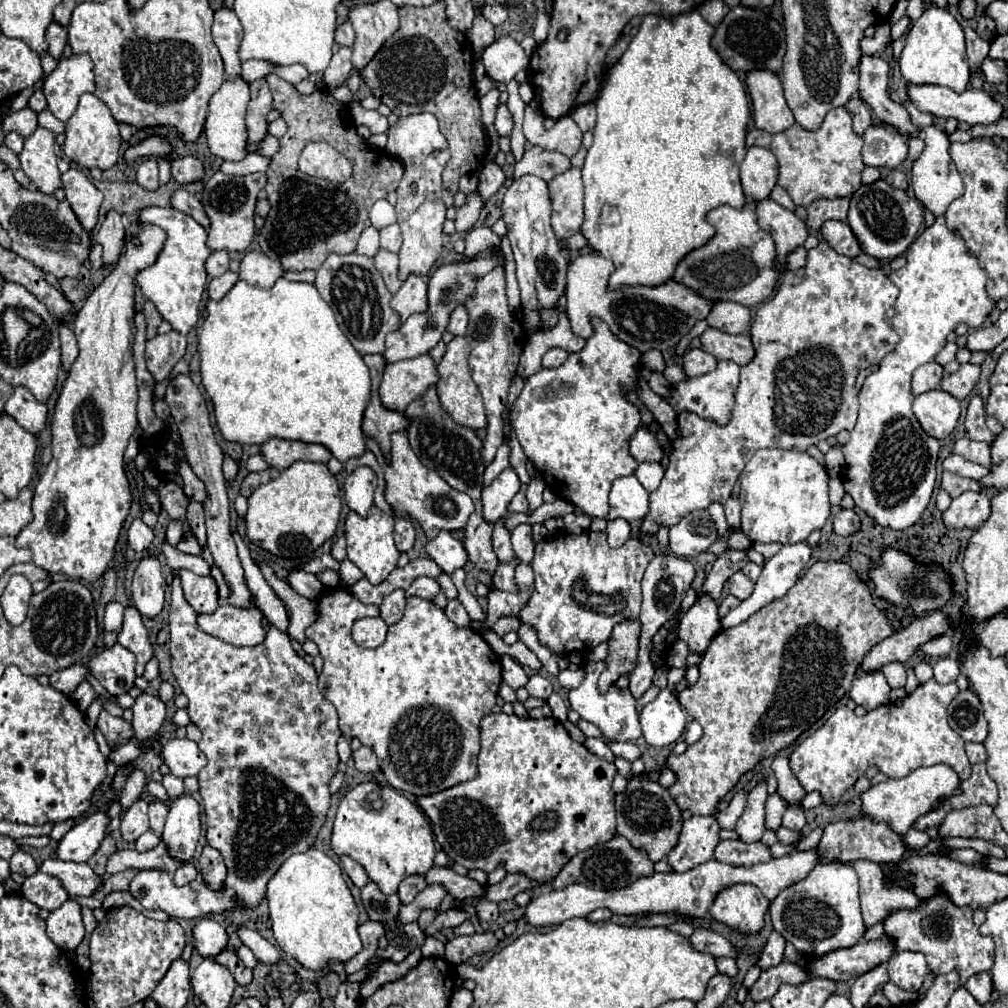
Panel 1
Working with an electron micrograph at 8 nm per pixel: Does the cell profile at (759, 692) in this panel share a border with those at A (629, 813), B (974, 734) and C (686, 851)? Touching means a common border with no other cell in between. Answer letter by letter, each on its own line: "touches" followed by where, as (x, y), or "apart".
A: touches (674, 799)
B: apart
C: touches (701, 815)

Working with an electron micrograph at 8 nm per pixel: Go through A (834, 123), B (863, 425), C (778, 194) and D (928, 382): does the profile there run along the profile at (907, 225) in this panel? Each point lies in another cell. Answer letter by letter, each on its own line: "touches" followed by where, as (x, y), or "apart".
A: touches (855, 191)
B: touches (914, 240)
C: apart
D: apart

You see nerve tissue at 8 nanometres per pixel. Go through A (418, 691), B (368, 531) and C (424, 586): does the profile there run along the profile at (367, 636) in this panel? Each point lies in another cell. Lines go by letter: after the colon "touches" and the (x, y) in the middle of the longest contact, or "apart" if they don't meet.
A: touches (361, 645)
B: apart
C: apart

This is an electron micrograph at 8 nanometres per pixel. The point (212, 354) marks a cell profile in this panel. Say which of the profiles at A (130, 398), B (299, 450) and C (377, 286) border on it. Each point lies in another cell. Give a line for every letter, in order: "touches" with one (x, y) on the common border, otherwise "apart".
A: apart
B: touches (300, 441)
C: touches (336, 320)

